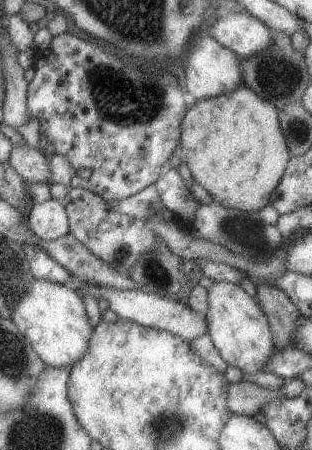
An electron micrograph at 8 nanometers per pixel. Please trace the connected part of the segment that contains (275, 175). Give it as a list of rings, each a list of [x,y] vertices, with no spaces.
[[[242,83],[228,94],[196,100],[196,104],[190,106],[185,112],[180,124],[179,145],[186,150],[185,158],[181,160],[186,163],[193,180],[224,208],[258,212],[270,204],[270,194],[280,182],[284,167],[290,160],[286,142],[280,130],[279,110],[263,98],[258,98]]]

